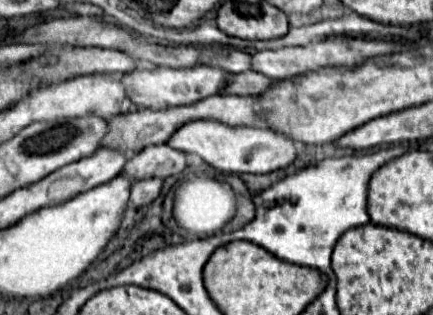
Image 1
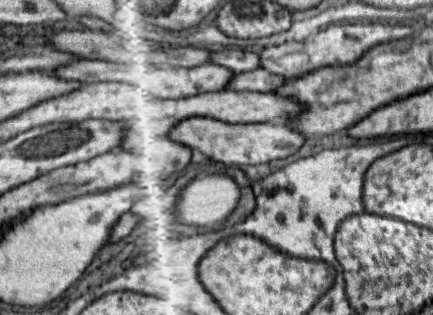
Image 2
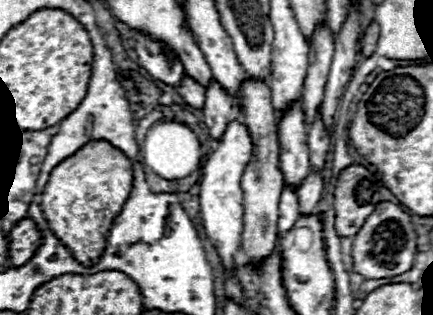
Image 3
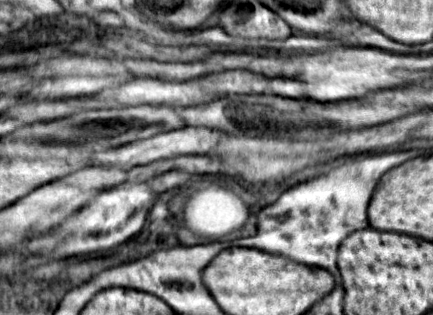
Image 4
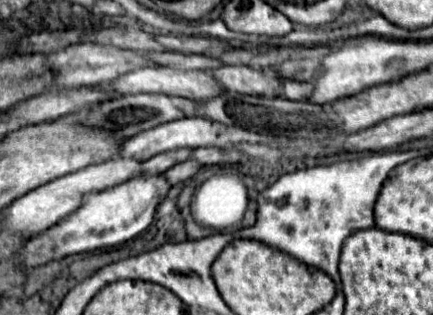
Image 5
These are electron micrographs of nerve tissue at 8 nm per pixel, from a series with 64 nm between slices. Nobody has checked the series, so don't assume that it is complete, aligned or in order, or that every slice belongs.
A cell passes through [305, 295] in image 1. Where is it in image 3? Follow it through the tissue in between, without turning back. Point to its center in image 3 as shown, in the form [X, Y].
[84, 194]

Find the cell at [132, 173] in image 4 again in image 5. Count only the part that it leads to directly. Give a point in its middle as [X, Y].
[165, 161]

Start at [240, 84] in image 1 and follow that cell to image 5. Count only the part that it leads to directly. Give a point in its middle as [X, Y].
[299, 92]

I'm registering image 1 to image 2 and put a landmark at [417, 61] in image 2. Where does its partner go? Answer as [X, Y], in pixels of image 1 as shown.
[417, 76]

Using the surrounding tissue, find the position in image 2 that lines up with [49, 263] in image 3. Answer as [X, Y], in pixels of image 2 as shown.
[337, 312]

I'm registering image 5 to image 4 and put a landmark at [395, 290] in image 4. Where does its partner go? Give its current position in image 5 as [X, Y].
[394, 299]

